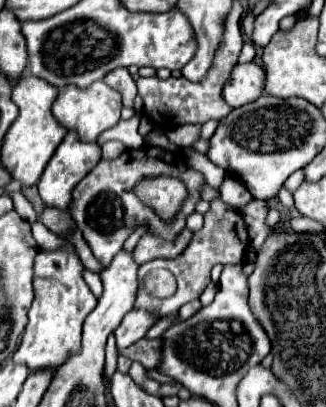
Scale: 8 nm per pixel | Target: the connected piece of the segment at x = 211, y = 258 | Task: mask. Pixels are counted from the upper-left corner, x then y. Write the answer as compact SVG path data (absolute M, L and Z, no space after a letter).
M215 198L215 200L211 200L211 208L203 218L205 218L203 228L193 232L193 238L191 238L187 250L183 250L183 254L179 254L177 258L171 258L171 260L155 258L155 260L151 260L151 262L147 262L147 264L143 264L139 268L139 280L143 280L143 276L147 272L151 272L153 268L167 268L177 278L175 294L163 300L163 298L151 296L141 286L135 306L147 306L147 310L155 310L155 314L159 314L159 318L169 316L169 314L177 314L183 304L187 304L187 302L191 302L191 300L201 296L205 286L211 282L209 274L211 274L211 268L215 264L239 264L239 262L245 260L245 252L249 248L249 234L247 234L247 228L245 228L241 212L235 210L233 206L225 204L221 198Z

